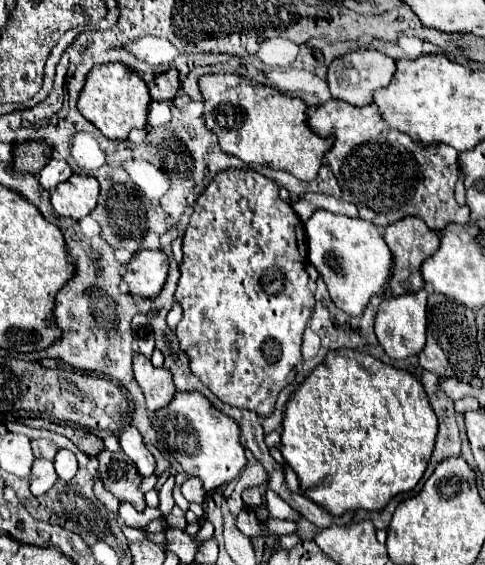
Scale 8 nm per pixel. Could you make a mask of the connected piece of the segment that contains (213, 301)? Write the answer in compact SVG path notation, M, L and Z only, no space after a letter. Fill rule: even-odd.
M252 168L218 172L194 204L182 240L184 260L176 290L176 298L180 298L184 308L176 334L180 348L190 358L192 372L222 402L252 410L258 416L272 414L280 390L294 380L302 360L302 332L314 306L310 278L304 270L308 260L304 222L278 192L280 186L276 182Z

